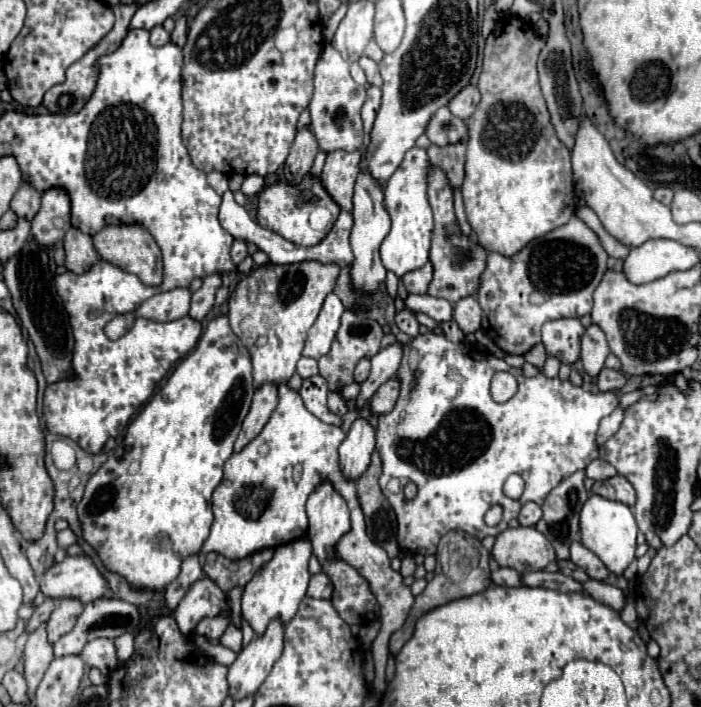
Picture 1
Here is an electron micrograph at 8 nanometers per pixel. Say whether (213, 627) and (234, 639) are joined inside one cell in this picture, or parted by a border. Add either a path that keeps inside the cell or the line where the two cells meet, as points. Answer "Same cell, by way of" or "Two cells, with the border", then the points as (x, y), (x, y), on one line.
Two cells, with the border (217, 642), (218, 639), (223, 635), (223, 632), (227, 629), (227, 626), (230, 624), (231, 618)

